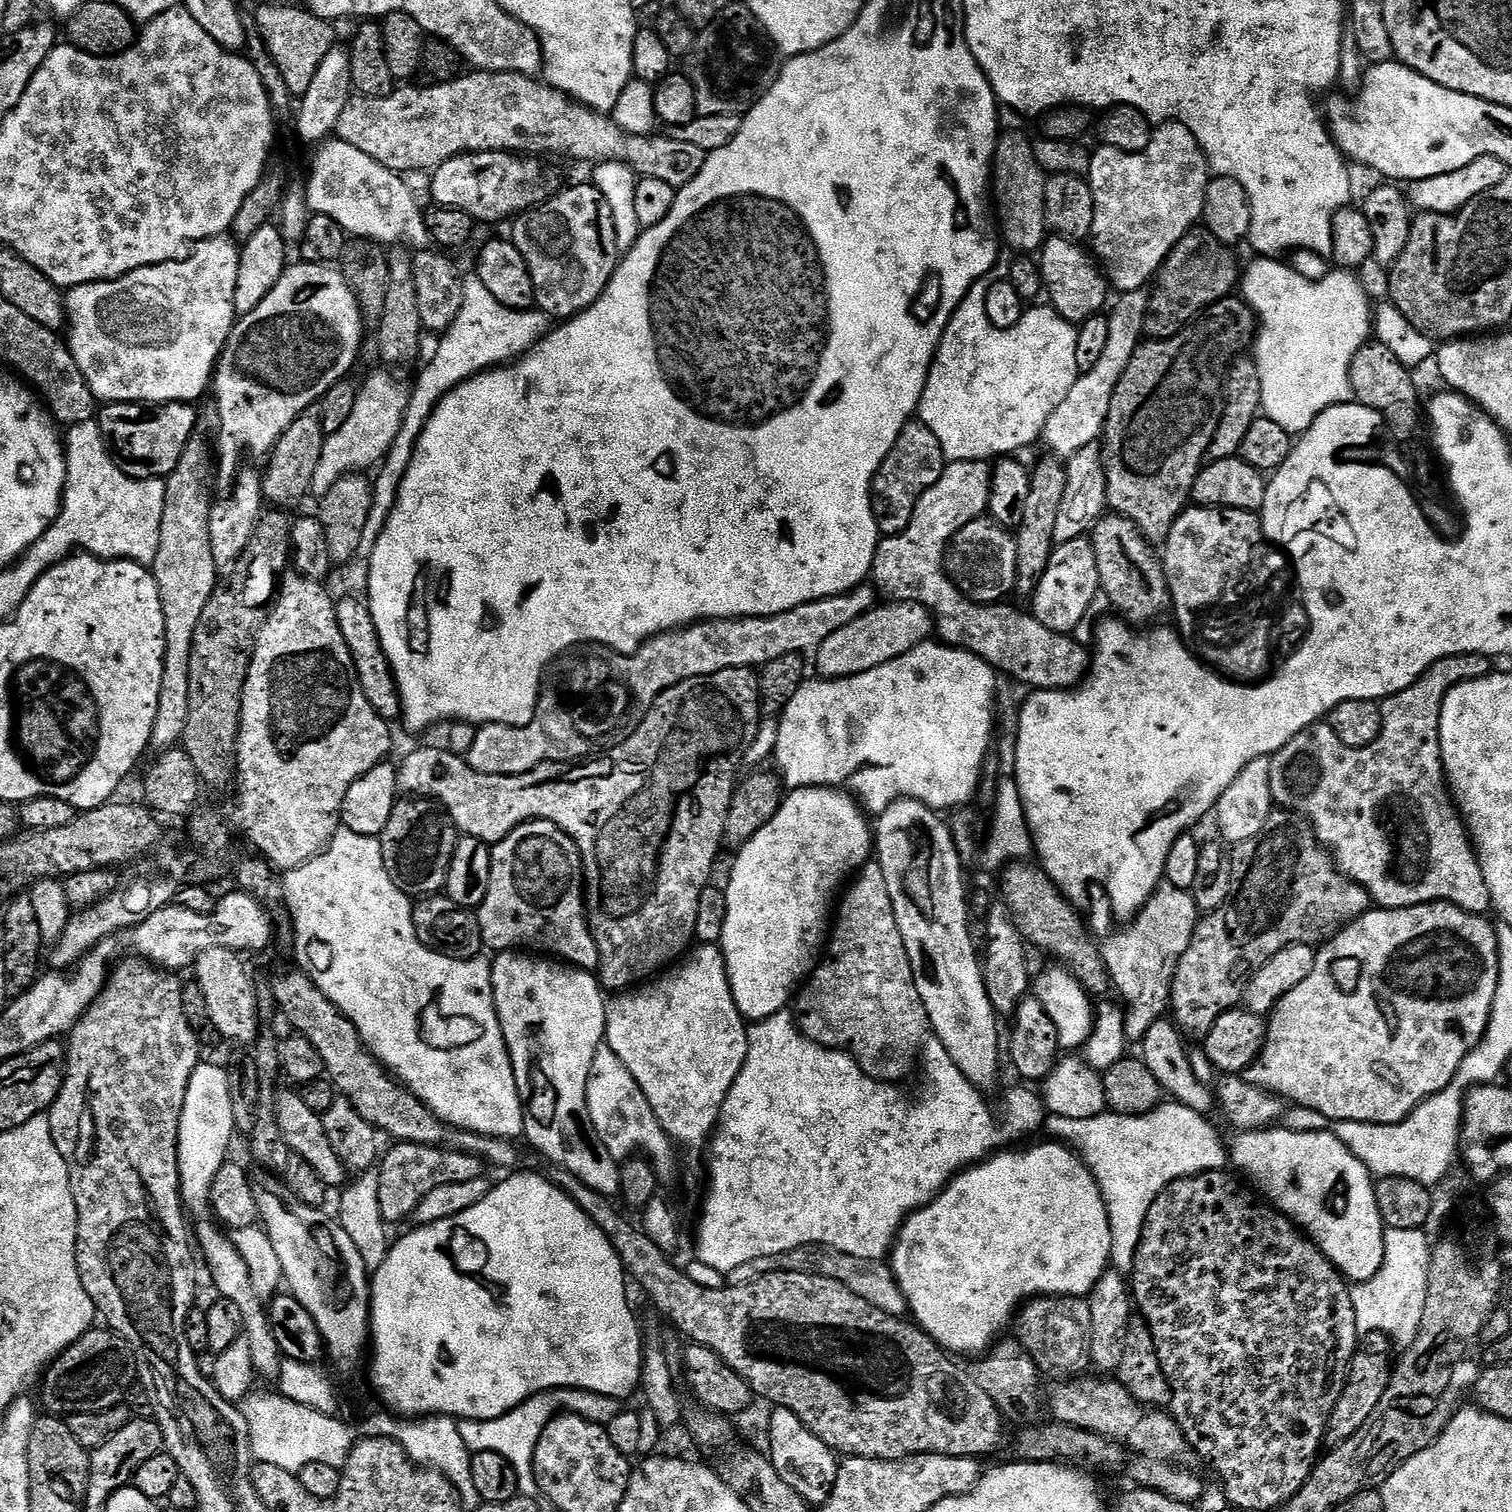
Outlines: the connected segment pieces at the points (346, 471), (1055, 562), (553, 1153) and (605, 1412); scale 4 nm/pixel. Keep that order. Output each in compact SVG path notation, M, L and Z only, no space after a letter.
M384 372L374 373L365 382L344 420L344 425L333 436L331 433L325 439L318 470L314 470L311 490L313 497L323 498L345 476L363 473L363 468L375 469L383 461L394 438L398 438L409 395L407 387L403 388L394 377L387 376Z
M1081 538L1056 544L1036 592L1030 598L1030 612L1038 622L1042 622L1042 626L1046 626L1046 630L1072 634L1091 610L1096 595L1099 597L1101 592L1096 551L1092 548L1091 539Z
M520 950L499 953L495 959L491 961L492 993L496 1013L504 1028L504 1038L509 1042L517 1040L520 1043L514 1048L517 1057L529 1056L532 1059L532 1065L528 1068L532 1075L528 1080L532 1087L532 1097L527 1097L526 1100L526 1112L530 1117L526 1140L546 1159L553 1160L551 1163L555 1167L574 1174L578 1182L586 1182L590 1190L609 1198L615 1197L615 1192L617 1195L621 1191L622 1164L610 1154L610 1150L606 1150L592 1124L590 1111L590 1081L594 1075L596 1055L606 1040L604 1031L608 1006L605 989L593 973L585 972L583 968L565 966L560 962L545 962Z
M557 1388L550 1392L542 1392L538 1396L531 1396L525 1404L520 1404L497 1420L461 1420L460 1433L473 1454L502 1454L502 1458L506 1458L506 1462L510 1462L510 1466L516 1471L517 1477L524 1478L527 1472L533 1471L536 1447L540 1445L546 1426L558 1414L581 1416L595 1424L607 1426L614 1415L614 1401L611 1396L583 1392L581 1388Z

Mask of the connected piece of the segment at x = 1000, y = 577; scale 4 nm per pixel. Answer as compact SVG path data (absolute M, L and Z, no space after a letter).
M983 516L964 527L949 545L946 571L961 593L978 604L994 604L1013 593L1017 576L1017 539L996 523Z

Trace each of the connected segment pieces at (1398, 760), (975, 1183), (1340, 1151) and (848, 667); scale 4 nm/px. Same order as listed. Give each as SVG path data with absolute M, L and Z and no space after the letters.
M1447 656L1442 658L1434 667L1428 669L1420 679L1414 681L1406 690L1388 697L1382 704L1382 734L1375 742L1365 748L1346 746L1334 734L1334 730L1327 722L1317 722L1306 730L1302 730L1293 740L1286 742L1282 750L1271 757L1270 766L1270 790L1272 799L1283 811L1294 812L1303 820L1312 825L1317 840L1332 854L1336 867L1356 884L1360 884L1368 891L1371 903L1380 908L1417 908L1420 904L1453 904L1467 912L1484 914L1492 908L1490 890L1486 886L1486 878L1482 874L1476 858L1476 850L1472 847L1467 828L1457 809L1456 801L1448 790L1448 781L1444 778L1444 763L1442 762L1442 746L1440 745L1440 719L1442 718L1442 706L1446 702L1446 694L1454 686L1458 686L1463 680L1477 680L1489 675L1493 671L1493 661L1486 656Z
M1059 1142L1047 1143L1036 1144L1033 1148L1024 1148L1021 1152L1000 1150L989 1156L987 1160L957 1172L952 1177L952 1181L932 1199L927 1207L913 1212L900 1228L900 1234L890 1253L890 1267L896 1276L896 1281L900 1284L902 1294L908 1299L908 1312L911 1319L949 1353L987 1353L992 1345L997 1343L998 1337L1004 1334L999 1332L1004 1332L1007 1328L1009 1331L1018 1309L1025 1302L1041 1296L1087 1297L1094 1291L1096 1283L1102 1279L1105 1272L1109 1271L1112 1259L1112 1235L1106 1214L1106 1202L1102 1198L1098 1182L1092 1171L1068 1145Z
M1272 1126L1261 1131L1241 1131L1234 1136L1232 1144L1230 1140L1230 1160L1236 1163L1235 1171L1245 1172L1247 1183L1277 1212L1288 1217L1345 1280L1365 1284L1380 1273L1384 1265L1386 1225L1378 1210L1377 1181L1368 1167L1332 1131L1291 1132L1283 1126Z
M901 601L900 608L900 644L896 641L896 632L892 624L880 613L879 609L872 609L842 627L837 633L832 634L830 642L817 649L815 658L819 672L823 679L840 679L854 674L874 670L878 665L893 661L903 653L909 653L920 644L925 643L935 631L935 619L928 609L912 601Z

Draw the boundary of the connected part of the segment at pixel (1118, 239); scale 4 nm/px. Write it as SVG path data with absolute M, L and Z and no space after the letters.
M1175 122L1159 125L1153 131L1152 141L1144 152L1123 152L1117 148L1100 146L1097 152L1091 153L1091 157L1086 173L1094 202L1091 255L1102 265L1107 283L1113 289L1116 287L1117 293L1147 289L1164 267L1168 255L1178 246L1179 240L1201 223L1210 179L1208 160L1194 134L1190 134L1186 126Z

